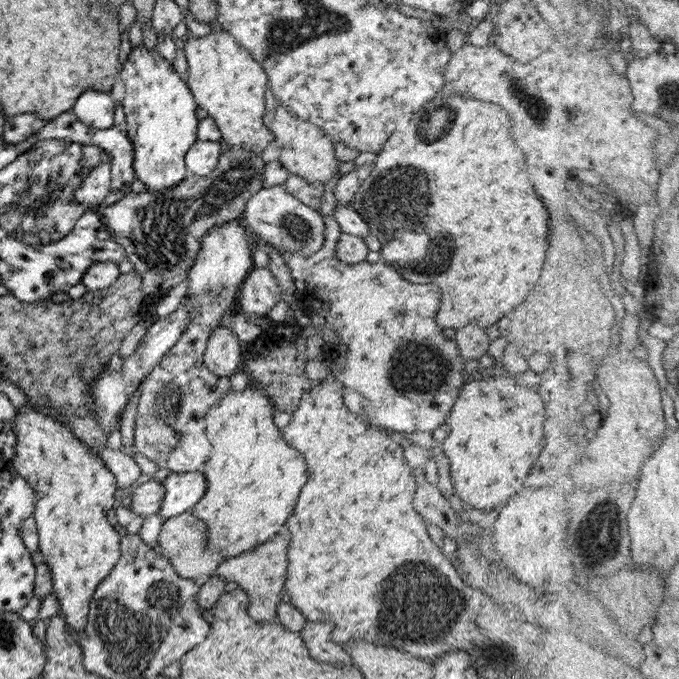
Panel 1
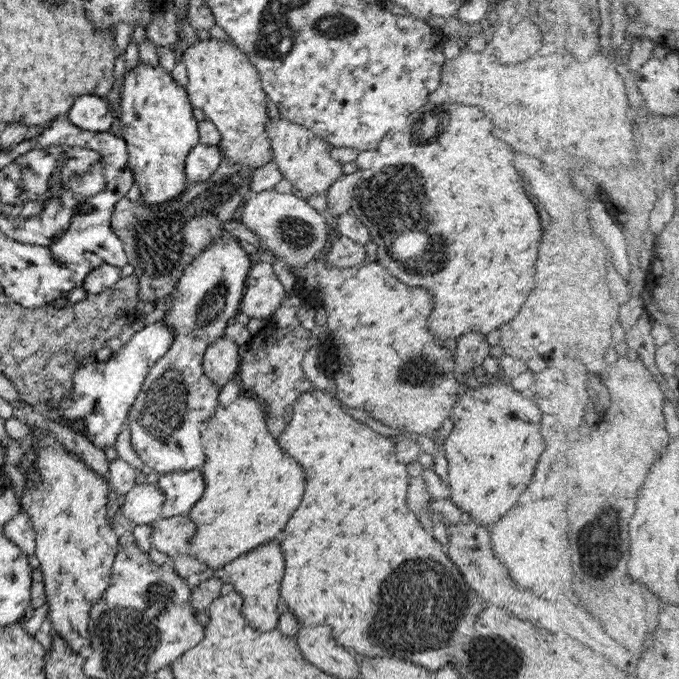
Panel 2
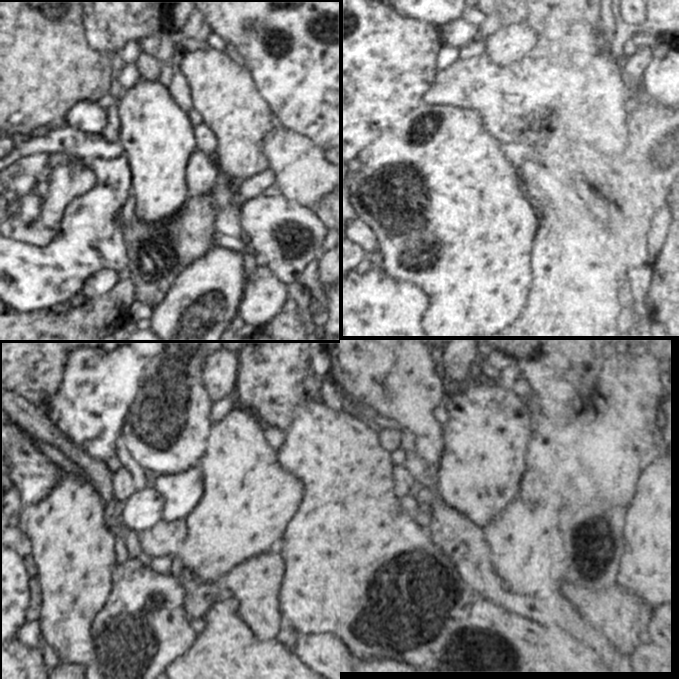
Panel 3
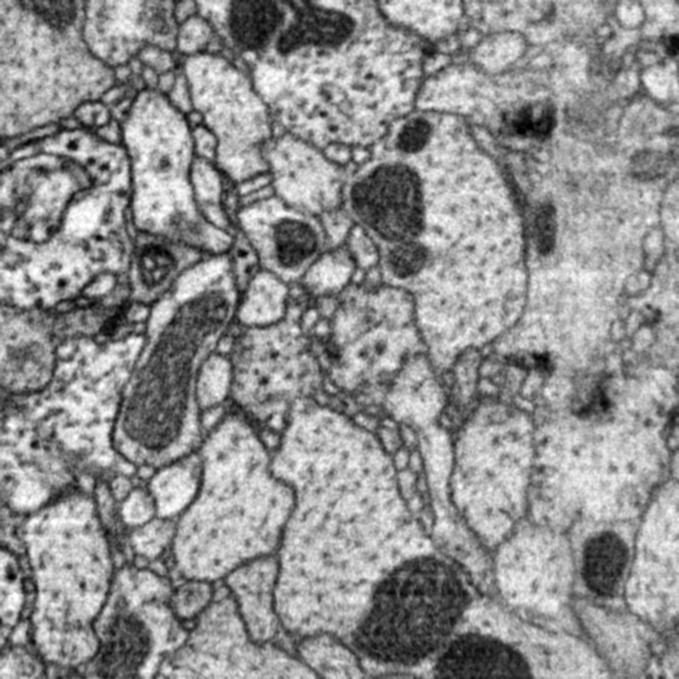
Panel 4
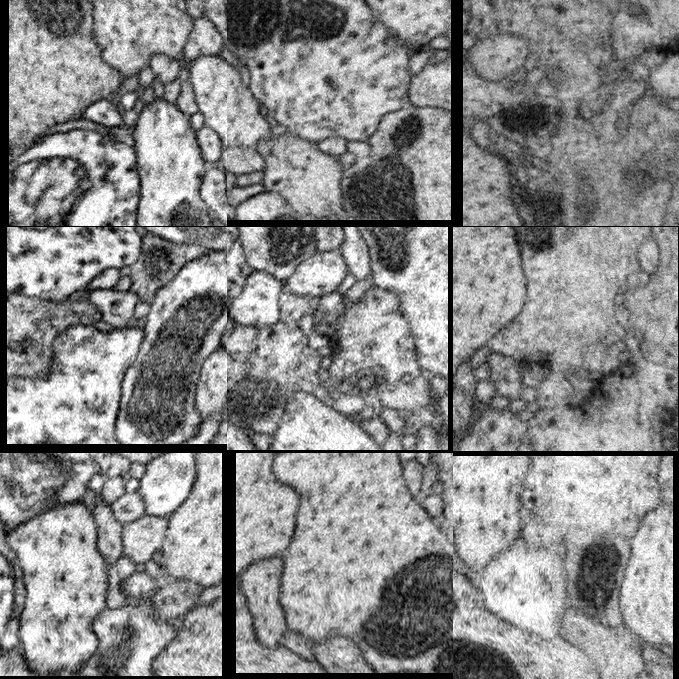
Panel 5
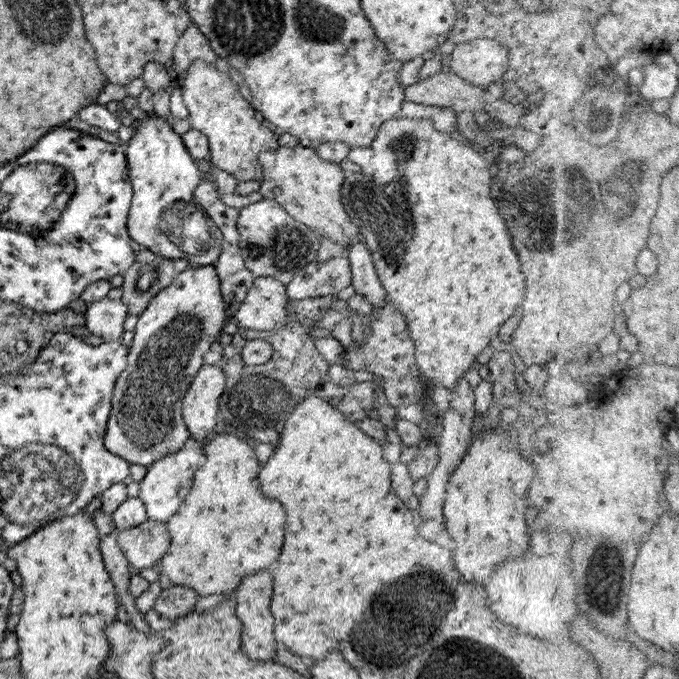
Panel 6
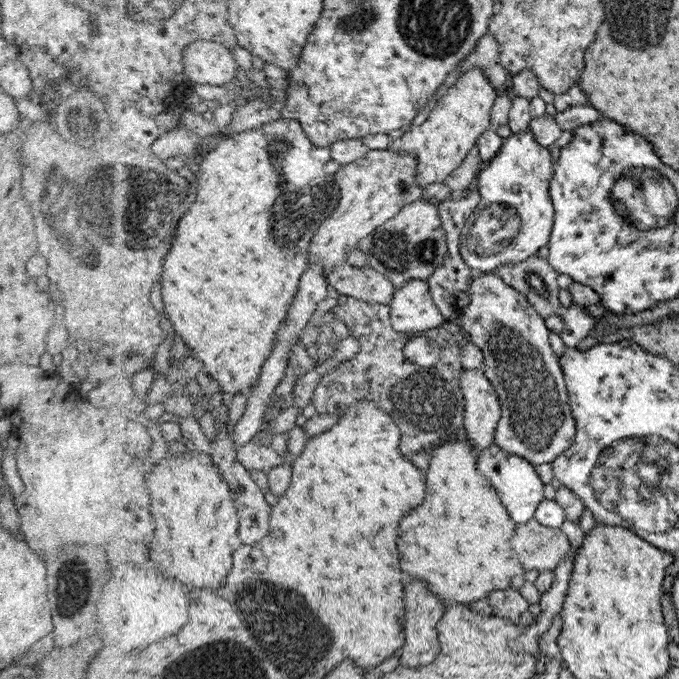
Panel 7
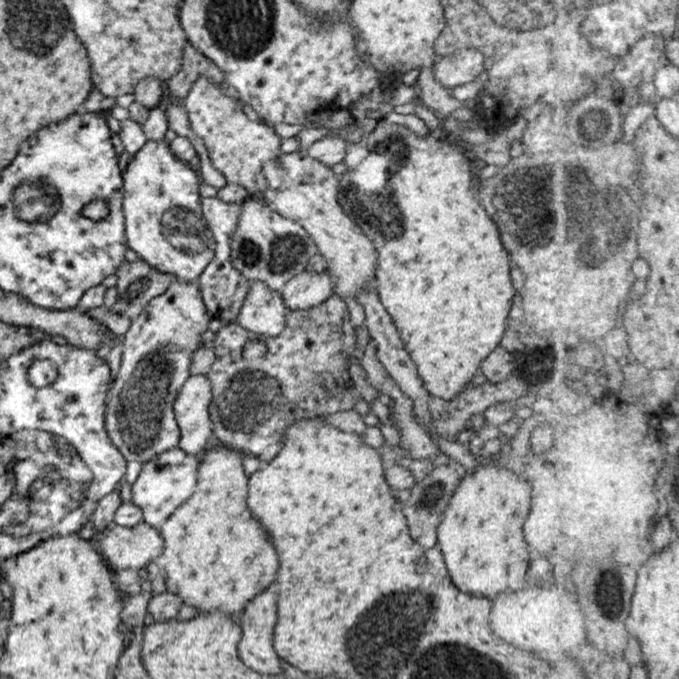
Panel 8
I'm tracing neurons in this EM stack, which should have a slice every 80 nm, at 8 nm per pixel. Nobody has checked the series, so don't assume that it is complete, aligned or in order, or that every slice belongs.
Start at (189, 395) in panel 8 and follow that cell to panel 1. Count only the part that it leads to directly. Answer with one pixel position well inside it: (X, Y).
(223, 356)

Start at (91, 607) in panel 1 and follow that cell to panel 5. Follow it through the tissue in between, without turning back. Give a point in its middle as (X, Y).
(129, 638)

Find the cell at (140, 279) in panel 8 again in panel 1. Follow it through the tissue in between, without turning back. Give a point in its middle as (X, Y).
(161, 232)

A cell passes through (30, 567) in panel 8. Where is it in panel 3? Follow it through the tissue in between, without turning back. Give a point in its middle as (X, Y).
(74, 553)

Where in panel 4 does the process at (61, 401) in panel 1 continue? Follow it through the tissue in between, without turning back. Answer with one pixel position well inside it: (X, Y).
(16, 347)

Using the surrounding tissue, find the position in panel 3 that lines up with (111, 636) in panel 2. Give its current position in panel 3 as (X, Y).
(113, 639)

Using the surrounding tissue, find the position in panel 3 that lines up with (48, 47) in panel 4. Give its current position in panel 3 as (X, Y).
(47, 48)

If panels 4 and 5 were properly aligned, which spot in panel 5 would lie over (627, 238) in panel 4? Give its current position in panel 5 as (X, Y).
(626, 236)

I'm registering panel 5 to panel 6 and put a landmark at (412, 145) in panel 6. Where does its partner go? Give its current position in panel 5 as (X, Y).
(410, 138)

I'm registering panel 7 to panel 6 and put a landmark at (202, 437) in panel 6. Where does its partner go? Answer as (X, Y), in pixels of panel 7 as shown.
(476, 437)

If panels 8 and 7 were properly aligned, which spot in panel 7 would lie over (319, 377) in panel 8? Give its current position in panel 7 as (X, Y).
(359, 377)

